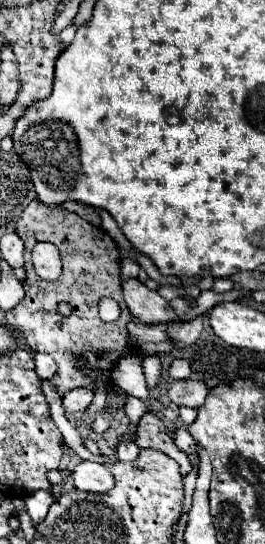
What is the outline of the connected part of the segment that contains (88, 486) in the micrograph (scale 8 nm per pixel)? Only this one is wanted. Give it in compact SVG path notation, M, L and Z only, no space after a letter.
M81 460L73 470L73 482L77 490L85 492L109 492L113 488L113 474L109 472L107 464Z

